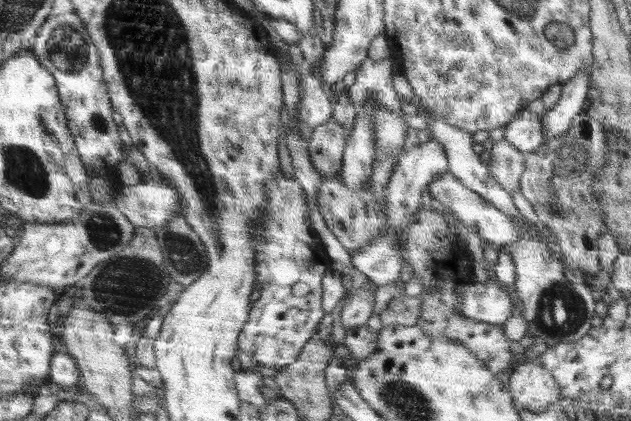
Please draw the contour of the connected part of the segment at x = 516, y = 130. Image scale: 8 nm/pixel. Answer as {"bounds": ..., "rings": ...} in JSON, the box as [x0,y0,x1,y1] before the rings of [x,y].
{"bounds":[503,109,545,156],"rings":[[[526,109],[504,127],[503,139],[526,156],[545,143],[545,136],[543,136],[544,115],[529,112]]]}

